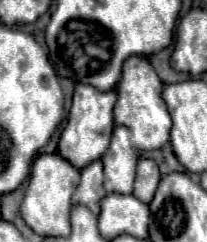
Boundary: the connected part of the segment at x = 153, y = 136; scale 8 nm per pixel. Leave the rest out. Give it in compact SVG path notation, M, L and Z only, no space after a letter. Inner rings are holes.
M130 56L122 66L122 76L116 86L118 100L114 106L114 122L122 124L132 134L132 146L136 150L156 150L162 148L170 138L172 120L162 100L162 82L154 68L142 56Z

